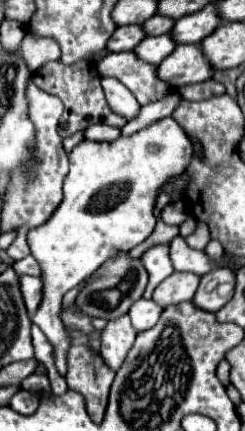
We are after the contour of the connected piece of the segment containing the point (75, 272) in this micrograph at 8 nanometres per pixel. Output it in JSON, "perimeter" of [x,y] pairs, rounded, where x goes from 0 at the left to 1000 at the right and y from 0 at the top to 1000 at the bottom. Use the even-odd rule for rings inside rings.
{"perimeter":[[[669,271],[531,318],[482,318],[449,332],[335,327],[278,364],[286,401],[261,415],[253,471],[188,517],[114,536],[122,587],[171,624],[171,698],[131,745],[196,782],[245,870],[269,870],[269,819],[286,810],[245,740],[261,680],[359,647],[449,592],[547,578],[629,536],[637,443],[776,378],[784,332],[702,271]]]}

